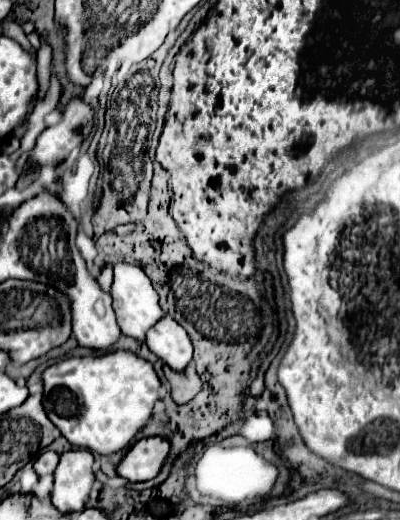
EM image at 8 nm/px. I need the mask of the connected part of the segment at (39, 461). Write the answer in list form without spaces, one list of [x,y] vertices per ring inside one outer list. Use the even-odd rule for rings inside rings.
[[[46,449],[33,461],[33,469],[37,471],[39,477],[43,477],[43,475],[53,475],[53,469],[55,469],[55,465],[57,465],[58,462],[59,454]]]

